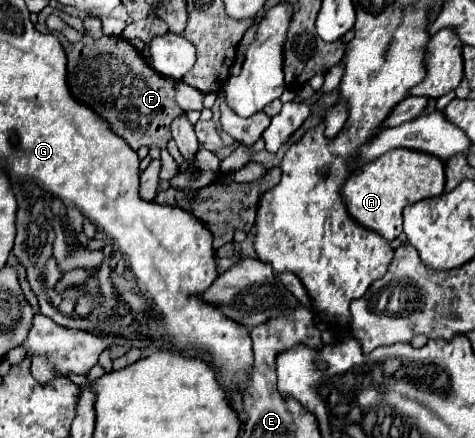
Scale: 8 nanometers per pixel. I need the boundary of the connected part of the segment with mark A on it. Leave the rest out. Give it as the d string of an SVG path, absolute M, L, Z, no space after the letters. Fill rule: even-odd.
M394 148L386 154L382 154L380 158L356 168L350 174L350 178L346 180L346 184L342 188L342 196L344 196L344 202L348 204L350 216L354 216L358 224L366 224L366 228L372 228L374 232L378 232L386 240L394 240L402 232L402 210L412 202L418 202L418 200L424 200L430 196L440 196L444 192L444 184L446 184L444 160L440 160L432 154L420 152L420 150Z

